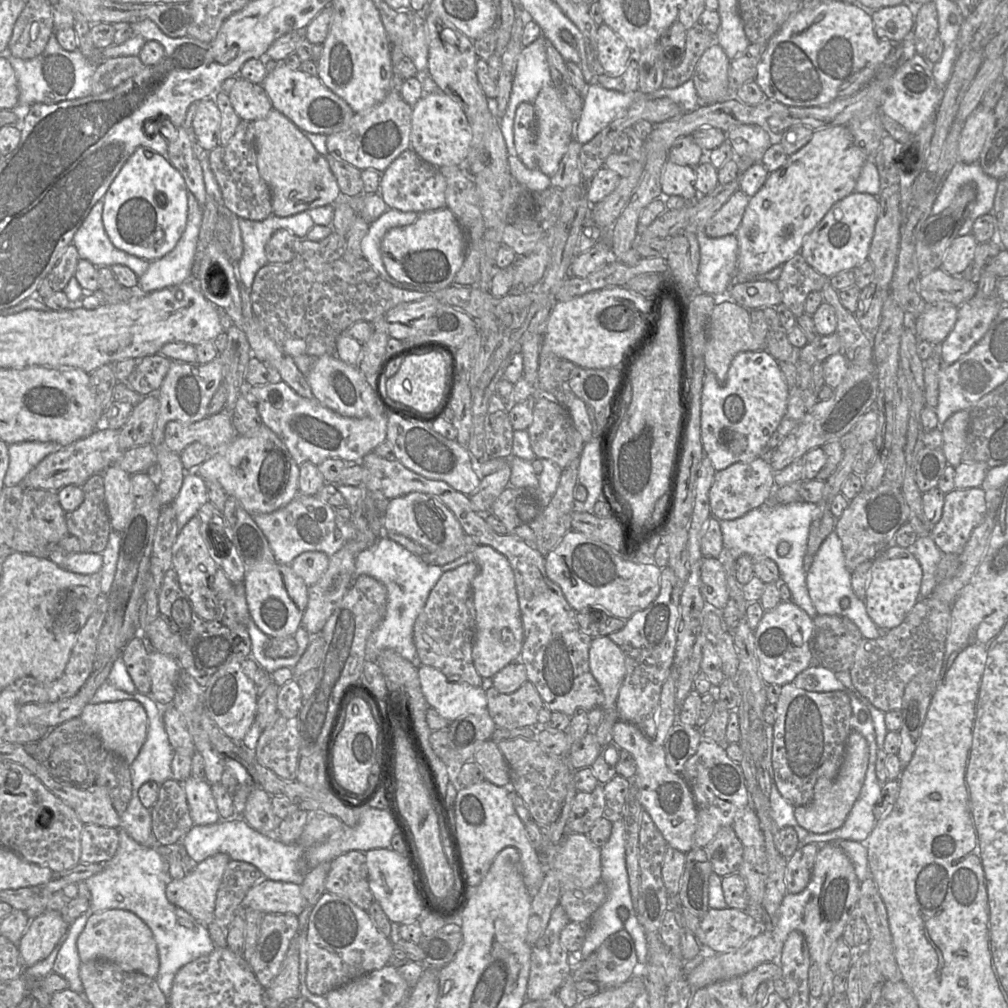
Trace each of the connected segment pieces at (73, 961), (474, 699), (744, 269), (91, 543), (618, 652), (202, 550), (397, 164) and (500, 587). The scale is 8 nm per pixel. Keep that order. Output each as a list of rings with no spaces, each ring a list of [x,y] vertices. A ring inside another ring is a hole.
[[[89,913],[81,914],[69,927],[66,937],[53,965],[53,972],[64,977],[70,990],[82,994],[84,988],[79,976],[81,961],[77,950],[77,940],[88,920]]]
[[[421,664],[418,675],[427,703],[448,721],[488,710],[482,687],[450,681],[440,670],[428,665]]]
[[[845,125],[814,130],[811,140],[796,153],[788,156],[785,164],[771,172],[759,191],[749,198],[741,223],[735,232],[738,240],[738,259],[734,283],[751,281],[758,275],[784,265],[798,254],[805,237],[829,209],[837,201],[854,192],[861,169],[868,158],[872,157],[868,157],[855,145]]]
[[[103,474],[91,476],[81,487],[83,502],[74,511],[66,513],[68,532],[79,539],[83,552],[102,553],[112,530],[106,507]]]
[[[609,636],[595,637],[590,645],[589,666],[604,695],[602,710],[614,709],[626,674],[623,651]]]
[[[195,515],[179,531],[172,546],[172,568],[178,575],[181,590],[191,600],[196,614],[206,621],[212,621],[219,614],[217,597],[212,589],[213,577],[219,566],[209,554],[200,532],[200,525],[201,520]]]
[[[413,149],[402,152],[380,175],[379,194],[388,209],[418,214],[446,207],[446,180],[437,166],[421,159]]]
[[[478,545],[473,551],[473,561],[477,563],[479,572],[472,582],[476,611],[472,658],[479,675],[492,678],[505,666],[519,660],[524,642],[523,622],[515,576],[507,557],[491,546]]]

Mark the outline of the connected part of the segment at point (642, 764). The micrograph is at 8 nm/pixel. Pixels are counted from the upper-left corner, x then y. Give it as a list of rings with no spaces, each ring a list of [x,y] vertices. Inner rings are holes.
[[[622,720],[614,724],[612,735],[613,743],[634,757],[636,772],[628,780],[635,787],[643,810],[650,815],[670,847],[688,853],[693,848],[696,829],[695,801],[682,776],[668,769],[663,746],[654,744],[637,726]]]

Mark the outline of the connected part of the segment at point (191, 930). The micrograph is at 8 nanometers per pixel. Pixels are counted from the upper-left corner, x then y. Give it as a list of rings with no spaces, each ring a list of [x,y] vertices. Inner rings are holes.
[[[118,829],[119,845],[115,855],[106,863],[103,869],[85,880],[90,892],[93,888],[99,890],[99,904],[108,906],[120,904],[132,910],[150,928],[155,939],[158,955],[159,970],[155,980],[165,995],[168,1004],[174,977],[178,970],[189,962],[211,953],[215,944],[208,929],[198,923],[182,908],[170,903],[165,890],[169,880],[165,857],[178,851],[178,844],[145,847],[133,840],[128,833]],[[113,891],[117,891],[116,903],[111,899]]]

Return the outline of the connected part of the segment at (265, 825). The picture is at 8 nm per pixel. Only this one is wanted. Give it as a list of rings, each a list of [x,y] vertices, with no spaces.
[[[251,787],[243,819],[262,834],[273,834],[280,819],[274,814],[271,805],[272,796],[261,787]]]

